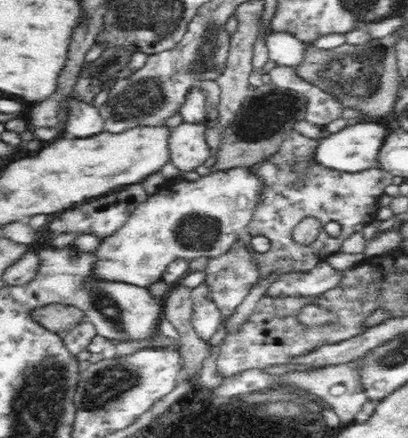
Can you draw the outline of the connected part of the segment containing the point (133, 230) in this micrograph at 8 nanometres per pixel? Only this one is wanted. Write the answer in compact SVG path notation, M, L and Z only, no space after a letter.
M238 166L227 170L212 171L195 181L184 179L176 184L174 179L165 181L165 186L157 193L134 209L128 221L111 237L100 242L94 256L96 263L86 277L86 282L126 283L128 285L148 289L150 285L163 279L166 269L176 259L195 260L197 258L219 257L229 251L239 239L242 231L254 217L260 203L260 195L264 193L264 179L254 172L250 166Z

